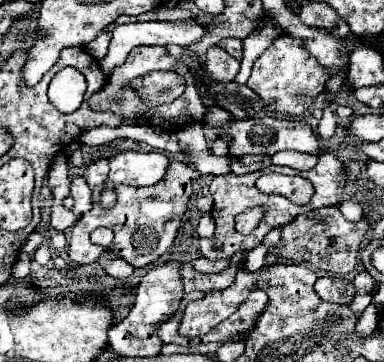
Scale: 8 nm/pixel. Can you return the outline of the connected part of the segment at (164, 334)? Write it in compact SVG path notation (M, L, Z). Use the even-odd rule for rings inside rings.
M179 314L173 320L169 320L169 322L165 322L165 324L159 326L159 338L165 344L181 344L181 346L187 346L187 342L191 342L191 338L181 336L177 332L177 328L179 328Z

